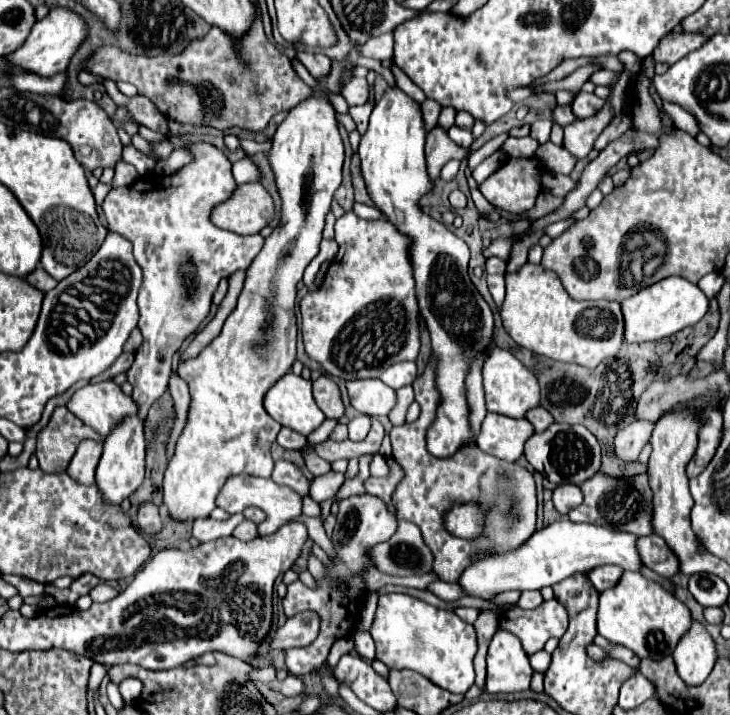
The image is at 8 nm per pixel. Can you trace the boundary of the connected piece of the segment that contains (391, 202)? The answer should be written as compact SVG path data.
M387 87L379 103L375 105L369 129L361 137L359 157L361 171L367 183L367 191L373 203L385 213L385 217L411 237L411 261L417 283L417 299L421 315L429 327L433 355L439 357L437 387L443 393L441 407L437 409L437 421L427 433L427 449L435 457L449 457L463 443L471 441L467 401L465 401L465 373L469 359L493 341L493 313L485 299L479 295L467 275L469 247L443 223L425 215L417 201L431 189L431 179L425 171L425 119L421 105L403 93L399 87Z

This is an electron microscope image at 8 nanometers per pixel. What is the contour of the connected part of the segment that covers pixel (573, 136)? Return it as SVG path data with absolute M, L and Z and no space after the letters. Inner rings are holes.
M607 99L607 105L605 105L605 109L601 109L601 113L589 117L589 119L581 119L581 121L577 121L577 125L569 125L569 129L565 129L563 147L567 151L571 151L575 159L585 159L593 151L595 139L607 127L611 117L613 115L609 113L609 99Z

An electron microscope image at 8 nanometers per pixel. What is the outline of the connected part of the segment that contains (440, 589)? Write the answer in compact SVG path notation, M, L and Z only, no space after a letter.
M439 579L429 585L429 591L433 591L443 601L457 601L457 599L465 597L465 591L461 589L459 583L445 583Z

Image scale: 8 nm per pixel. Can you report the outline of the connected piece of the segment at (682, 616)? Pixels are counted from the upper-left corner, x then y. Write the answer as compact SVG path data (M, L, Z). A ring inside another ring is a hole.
M625 571L621 581L601 593L597 613L597 633L605 639L631 649L643 659L663 659L673 653L679 639L691 625L691 613L685 603L667 593L659 583L645 579L641 573Z

